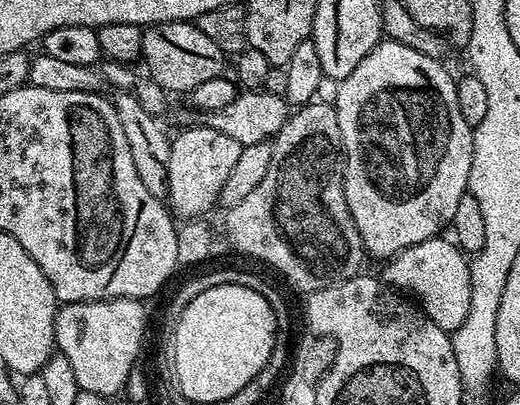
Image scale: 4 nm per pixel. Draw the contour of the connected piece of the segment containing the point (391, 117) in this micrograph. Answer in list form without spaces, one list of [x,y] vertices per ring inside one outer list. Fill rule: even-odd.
[[[385,38],[369,55],[362,57],[362,65],[350,73],[350,77],[339,80],[338,99],[334,104],[338,113],[338,129],[344,142],[344,192],[346,203],[350,205],[350,213],[354,217],[354,225],[364,242],[365,252],[379,261],[387,261],[410,245],[418,245],[427,239],[437,238],[440,231],[449,226],[458,210],[458,201],[468,191],[468,178],[474,145],[472,144],[473,127],[462,118],[458,109],[458,93],[454,75],[444,68],[445,64],[434,57],[426,57],[426,53],[418,53],[418,49],[410,49],[410,45],[399,43],[396,39]]]

